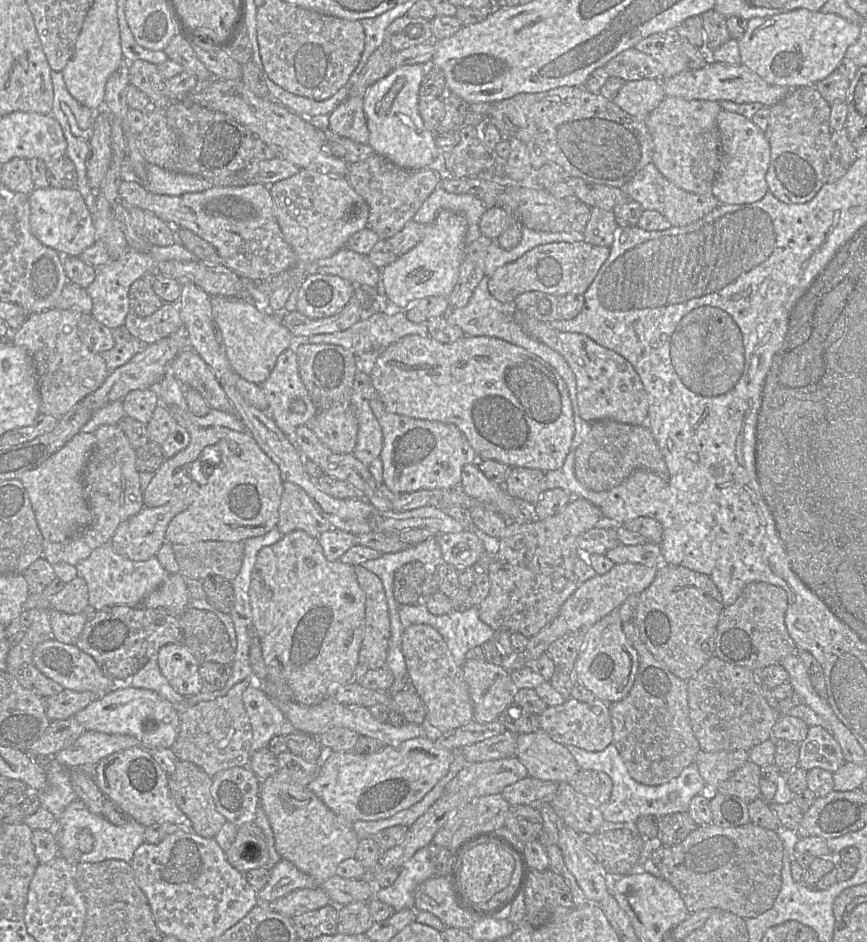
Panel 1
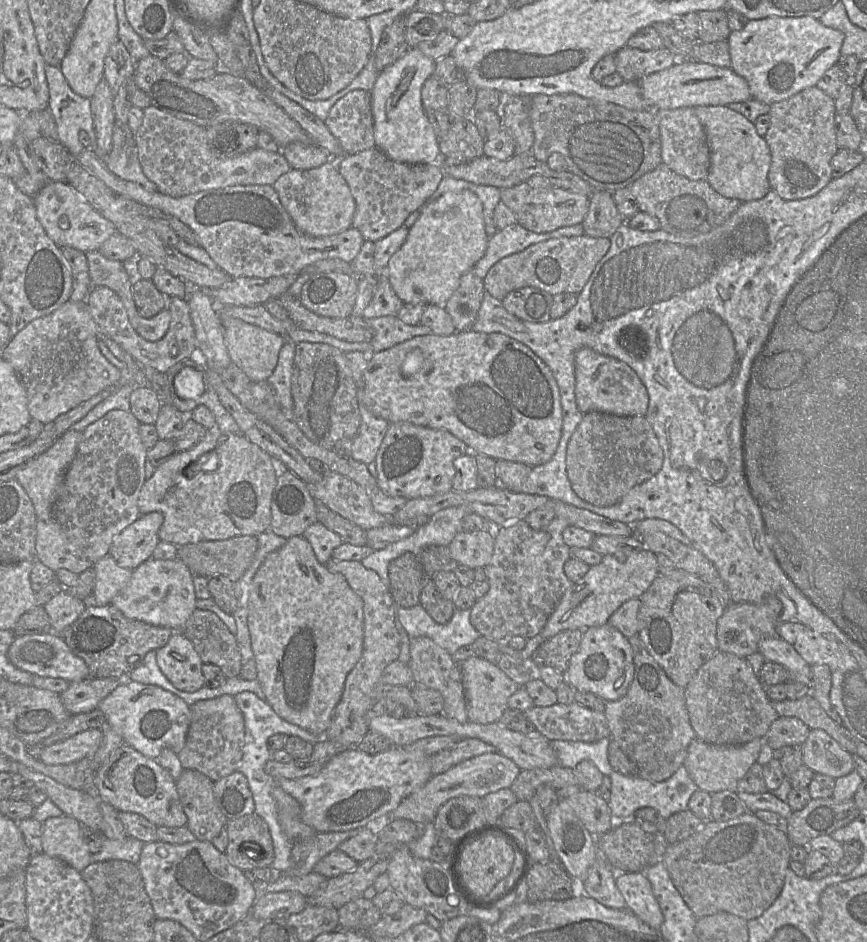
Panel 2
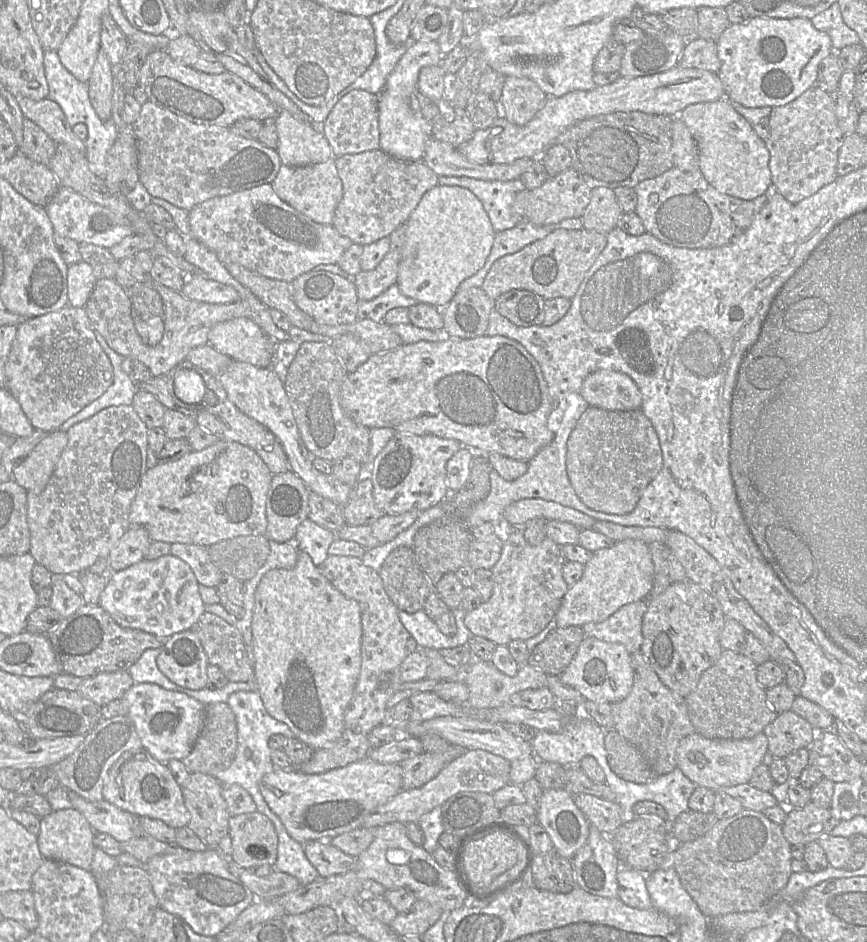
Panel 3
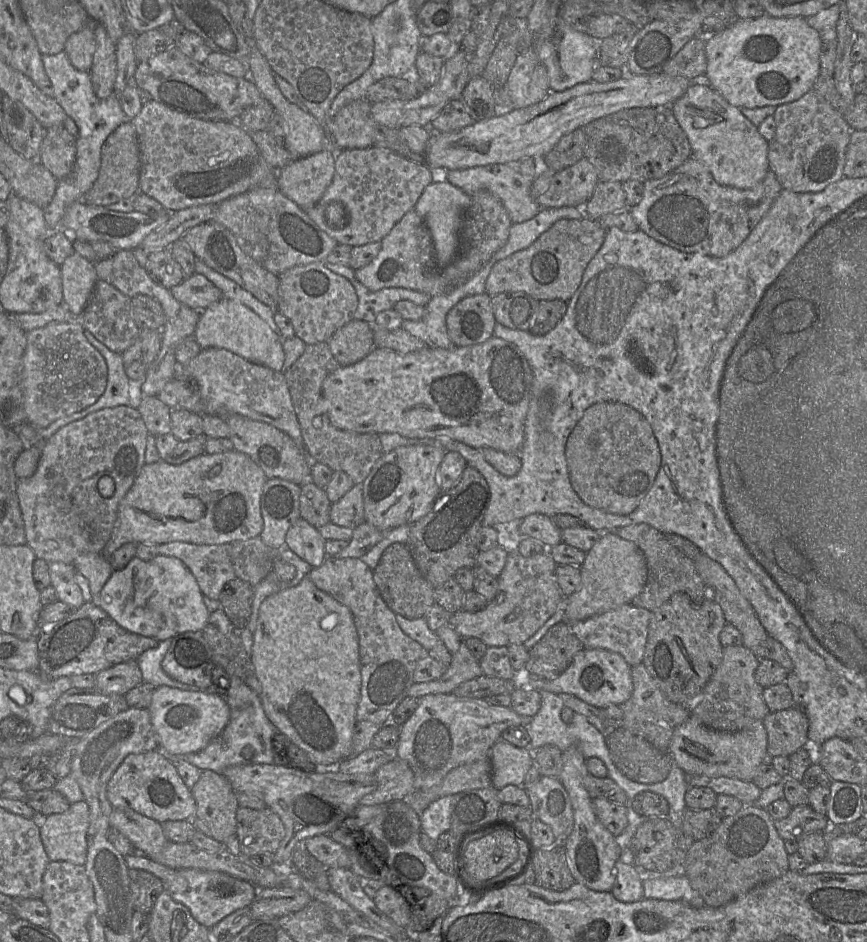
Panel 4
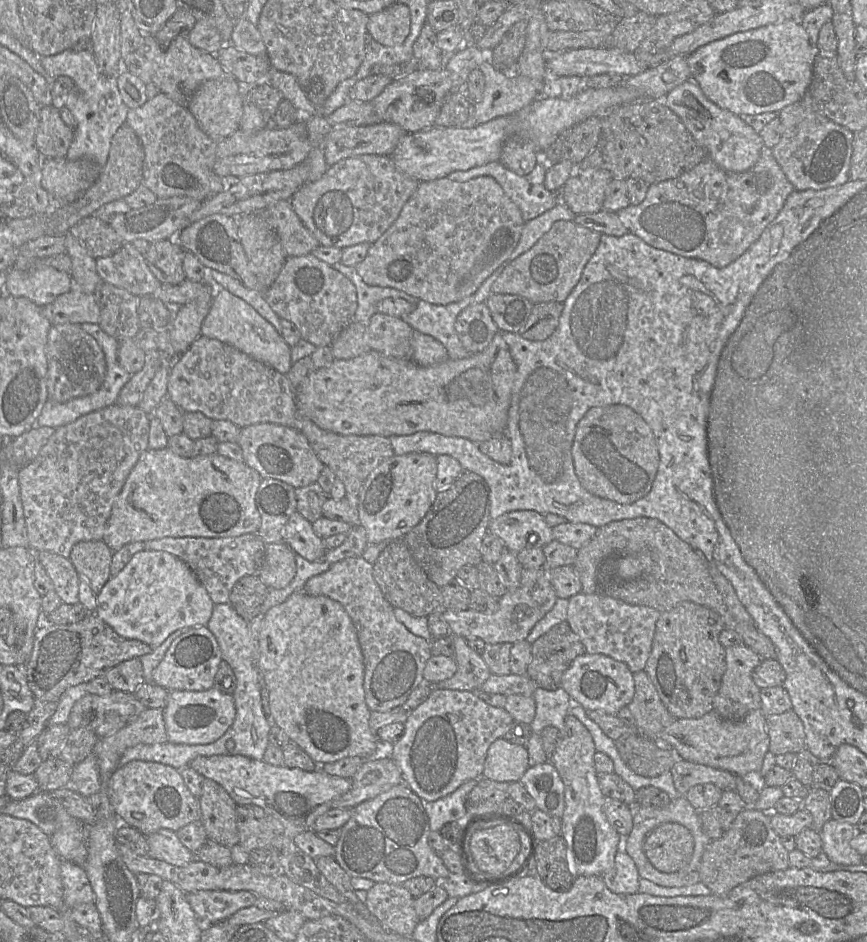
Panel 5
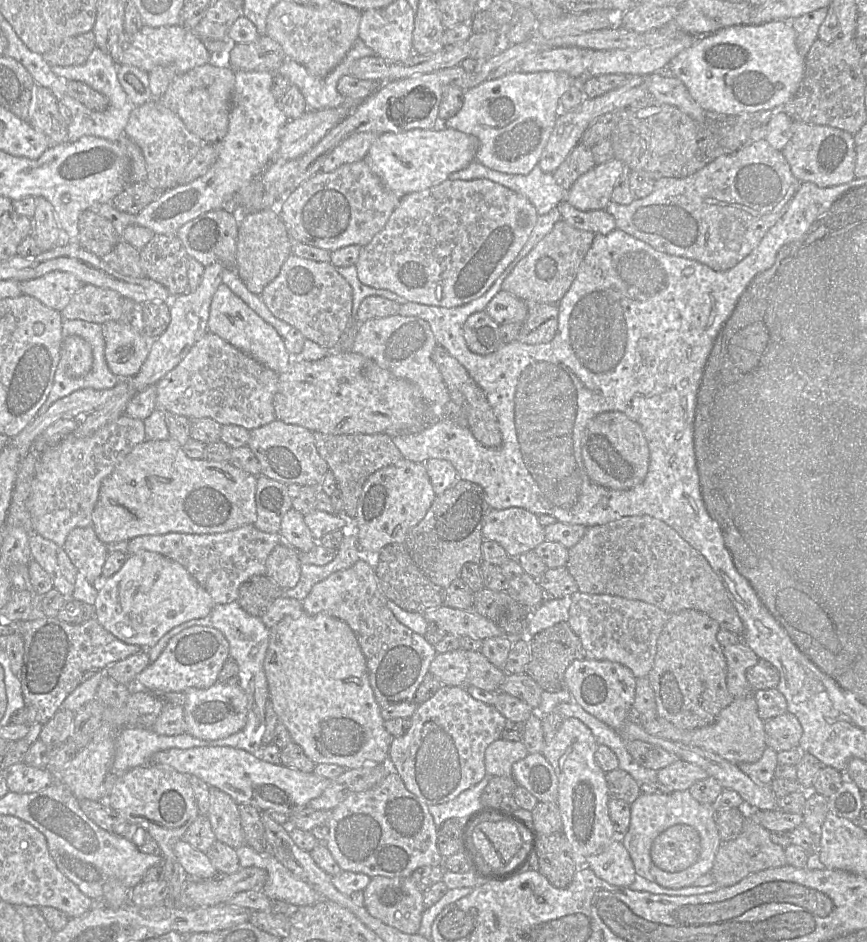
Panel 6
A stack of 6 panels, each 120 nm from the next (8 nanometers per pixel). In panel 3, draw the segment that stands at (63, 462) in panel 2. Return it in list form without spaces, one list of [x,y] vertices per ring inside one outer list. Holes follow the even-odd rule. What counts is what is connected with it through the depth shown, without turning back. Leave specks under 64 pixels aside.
[[[56,430],[48,433],[29,455],[14,468],[12,480],[26,491],[40,494],[51,478],[67,443],[66,432]]]

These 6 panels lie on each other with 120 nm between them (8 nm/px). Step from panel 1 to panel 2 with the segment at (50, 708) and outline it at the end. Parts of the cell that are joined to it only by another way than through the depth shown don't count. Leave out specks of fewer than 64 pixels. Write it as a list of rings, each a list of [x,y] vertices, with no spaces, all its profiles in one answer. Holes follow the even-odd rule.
[[[87,678],[71,682],[69,687],[60,693],[61,702],[70,715],[83,714],[98,708],[99,703],[109,695],[123,680],[117,678]]]

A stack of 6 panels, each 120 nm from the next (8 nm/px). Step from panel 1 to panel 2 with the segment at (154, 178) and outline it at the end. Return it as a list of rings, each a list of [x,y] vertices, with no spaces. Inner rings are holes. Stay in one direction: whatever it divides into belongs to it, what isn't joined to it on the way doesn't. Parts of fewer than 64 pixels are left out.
[[[134,144],[133,150],[129,150],[126,145],[119,154],[112,155],[110,151],[104,158],[104,163],[109,171],[121,179],[140,184],[150,191],[157,190],[155,183],[143,173]]]

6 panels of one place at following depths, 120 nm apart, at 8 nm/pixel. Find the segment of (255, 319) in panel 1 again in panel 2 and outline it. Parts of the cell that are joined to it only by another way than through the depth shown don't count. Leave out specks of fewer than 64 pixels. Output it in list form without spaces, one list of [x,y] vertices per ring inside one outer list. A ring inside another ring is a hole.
[[[224,318],[224,339],[231,361],[236,364],[252,382],[265,382],[274,371],[279,352],[287,342],[285,336],[265,330],[237,318]]]

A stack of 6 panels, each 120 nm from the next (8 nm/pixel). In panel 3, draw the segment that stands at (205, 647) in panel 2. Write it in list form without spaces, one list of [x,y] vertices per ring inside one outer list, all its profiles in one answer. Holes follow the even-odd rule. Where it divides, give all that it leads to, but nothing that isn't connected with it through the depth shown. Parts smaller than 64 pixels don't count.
[[[204,612],[190,630],[199,638],[209,664],[218,666],[231,682],[254,680],[247,646],[237,627],[210,612]]]

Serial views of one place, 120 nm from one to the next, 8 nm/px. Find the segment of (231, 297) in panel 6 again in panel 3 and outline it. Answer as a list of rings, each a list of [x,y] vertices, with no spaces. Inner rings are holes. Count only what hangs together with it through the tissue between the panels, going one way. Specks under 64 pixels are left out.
[[[248,317],[233,318],[213,326],[208,344],[232,360],[271,368],[273,342],[259,325]]]

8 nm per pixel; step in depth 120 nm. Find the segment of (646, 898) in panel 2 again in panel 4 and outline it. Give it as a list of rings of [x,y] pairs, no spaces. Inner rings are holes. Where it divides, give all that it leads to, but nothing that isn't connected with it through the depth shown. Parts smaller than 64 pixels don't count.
[[[619,859],[615,867],[615,883],[611,890],[621,902],[636,902],[644,898],[643,872],[634,864]]]

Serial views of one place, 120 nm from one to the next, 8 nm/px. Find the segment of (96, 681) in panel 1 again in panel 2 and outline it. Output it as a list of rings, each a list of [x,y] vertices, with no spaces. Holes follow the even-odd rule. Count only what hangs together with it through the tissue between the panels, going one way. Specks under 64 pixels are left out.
[[[54,632],[15,637],[7,657],[16,668],[42,677],[62,678],[70,683],[90,677],[86,663],[74,655],[61,636]]]

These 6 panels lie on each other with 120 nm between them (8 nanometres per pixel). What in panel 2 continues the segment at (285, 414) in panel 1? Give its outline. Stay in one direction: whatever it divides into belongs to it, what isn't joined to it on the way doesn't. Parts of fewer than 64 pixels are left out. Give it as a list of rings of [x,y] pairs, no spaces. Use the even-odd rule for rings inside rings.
[[[289,335],[285,336],[287,342],[282,346],[277,365],[266,380],[273,388],[281,409],[293,419],[293,398],[291,391],[293,362],[295,357],[295,344],[291,342]]]

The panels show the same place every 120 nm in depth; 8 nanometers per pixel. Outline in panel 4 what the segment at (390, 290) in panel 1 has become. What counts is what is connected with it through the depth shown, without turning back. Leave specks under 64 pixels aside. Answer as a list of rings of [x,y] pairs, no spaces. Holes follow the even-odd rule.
[[[448,181],[433,182],[428,185],[418,199],[414,210],[428,227],[434,245],[435,264],[440,271],[446,270],[462,256],[461,229],[464,214],[472,198]]]

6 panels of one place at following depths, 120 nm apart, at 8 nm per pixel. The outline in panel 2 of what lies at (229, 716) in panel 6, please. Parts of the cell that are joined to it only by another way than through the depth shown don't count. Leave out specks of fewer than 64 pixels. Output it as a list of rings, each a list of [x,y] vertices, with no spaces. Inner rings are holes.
[[[123,680],[98,705],[106,725],[115,730],[125,744],[148,758],[157,759],[164,749],[176,754],[183,748],[190,723],[190,706],[175,694],[156,685]]]

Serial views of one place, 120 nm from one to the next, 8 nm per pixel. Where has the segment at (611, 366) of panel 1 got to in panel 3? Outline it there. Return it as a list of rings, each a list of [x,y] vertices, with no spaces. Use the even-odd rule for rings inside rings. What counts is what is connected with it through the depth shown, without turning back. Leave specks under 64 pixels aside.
[[[597,370],[583,381],[581,395],[593,407],[610,411],[640,409],[642,394],[636,383],[626,374],[609,370]]]

